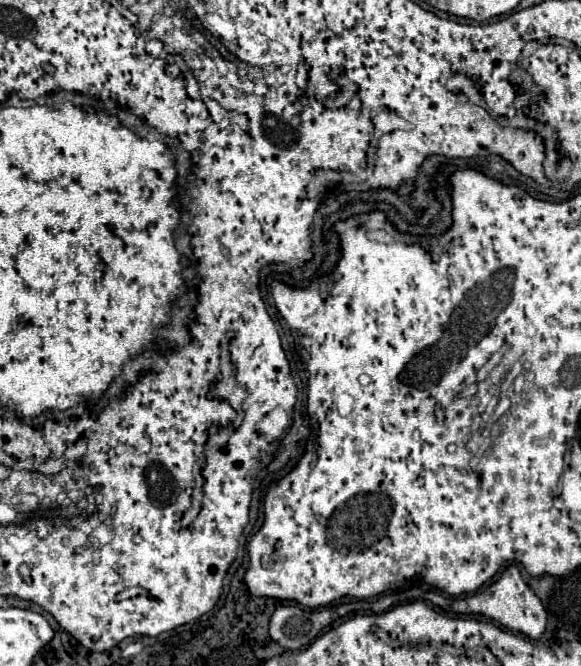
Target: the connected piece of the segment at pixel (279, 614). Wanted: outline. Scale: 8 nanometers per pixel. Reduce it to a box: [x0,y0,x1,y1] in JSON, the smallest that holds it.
[269,606,337,650]

